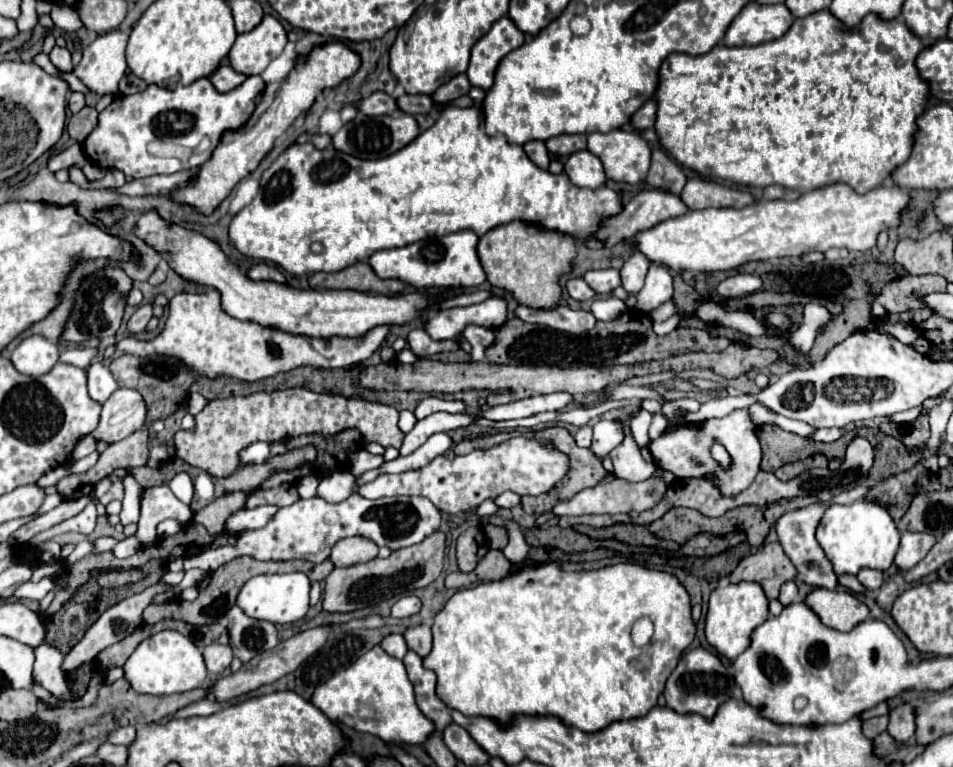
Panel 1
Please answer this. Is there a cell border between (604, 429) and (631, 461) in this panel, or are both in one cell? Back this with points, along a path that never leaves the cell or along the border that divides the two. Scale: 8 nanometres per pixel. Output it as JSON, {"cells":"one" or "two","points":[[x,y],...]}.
{"cells":"two","points":[[609,455],[613,447],[617,447],[623,440],[622,425],[618,419]]}

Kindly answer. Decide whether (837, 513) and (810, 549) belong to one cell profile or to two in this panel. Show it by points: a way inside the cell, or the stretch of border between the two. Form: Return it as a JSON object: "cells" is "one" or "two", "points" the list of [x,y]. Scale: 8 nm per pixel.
{"cells":"two","points":[[830,506],[826,508],[815,535],[822,550],[824,550],[824,554],[832,563],[834,572],[838,576]]}

